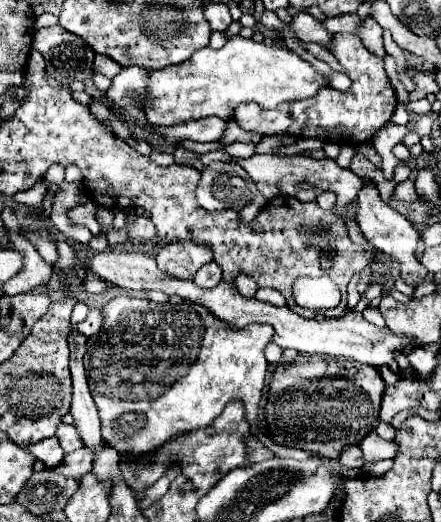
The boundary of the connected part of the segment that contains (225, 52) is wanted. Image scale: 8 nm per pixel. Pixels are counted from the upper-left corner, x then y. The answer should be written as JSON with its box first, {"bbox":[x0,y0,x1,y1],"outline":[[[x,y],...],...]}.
{"bbox":[140,36,326,126],"outline":[[[234,36],[228,38],[220,50],[206,46],[182,64],[150,70],[140,106],[152,126],[186,124],[188,120],[200,120],[206,116],[218,116],[228,122],[228,116],[232,116],[242,102],[256,102],[270,110],[282,102],[310,98],[326,84],[326,78],[296,52],[276,44],[268,46]]]}

